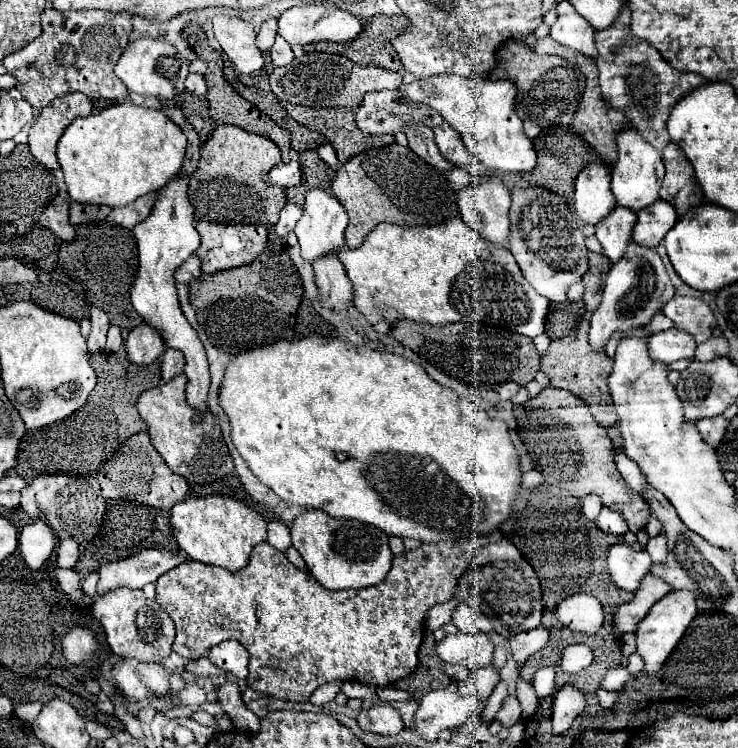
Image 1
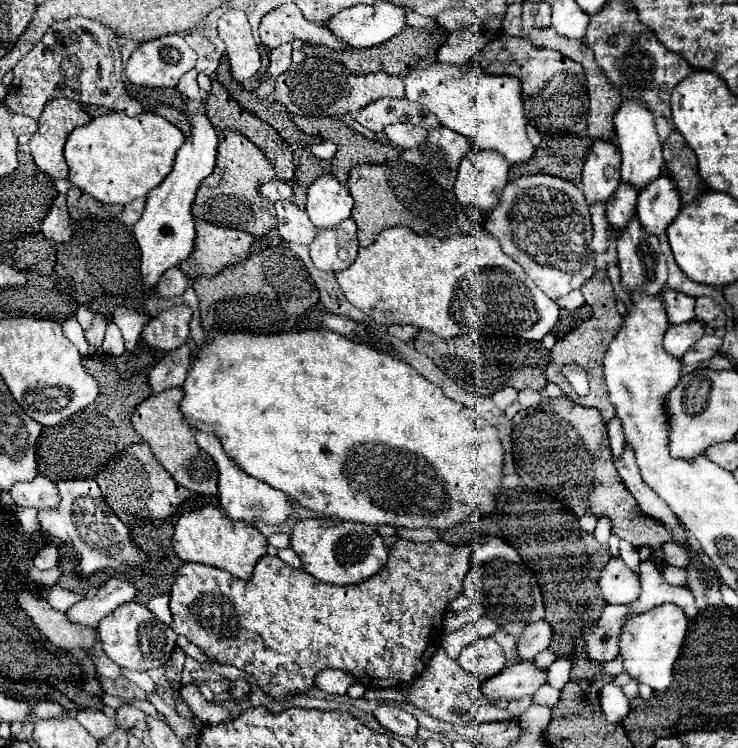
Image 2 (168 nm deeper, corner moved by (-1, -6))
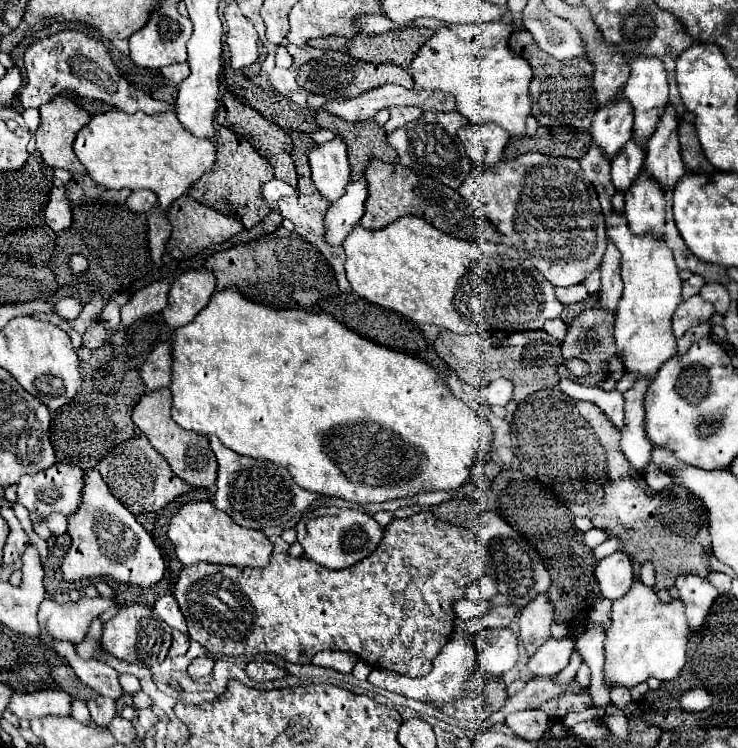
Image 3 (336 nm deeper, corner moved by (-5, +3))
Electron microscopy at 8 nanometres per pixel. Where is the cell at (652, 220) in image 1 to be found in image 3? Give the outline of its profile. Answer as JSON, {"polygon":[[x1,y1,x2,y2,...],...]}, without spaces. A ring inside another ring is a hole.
{"polygon":[[670,102,666,104,664,114,660,116,660,122,648,142,644,168,660,182,664,190,674,188,686,172,678,144,678,114]]}

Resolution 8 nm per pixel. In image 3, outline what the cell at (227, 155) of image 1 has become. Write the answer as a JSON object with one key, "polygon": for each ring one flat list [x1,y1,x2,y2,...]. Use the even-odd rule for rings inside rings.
{"polygon":[[218,132,216,142,218,142,218,160,214,170,200,176,196,184,188,190,188,196,200,204,206,204,222,214,236,218,238,222,242,222,244,228,252,228,270,212,270,206,262,198,260,188,264,182,270,182,274,178,272,166,248,144,246,138,240,138,240,134]]}

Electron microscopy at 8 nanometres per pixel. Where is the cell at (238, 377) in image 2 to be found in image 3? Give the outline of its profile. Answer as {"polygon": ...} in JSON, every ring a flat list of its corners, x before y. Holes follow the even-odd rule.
{"polygon":[[228,286,220,292,214,292,212,300,196,314,192,322,174,330,170,392,172,392,172,410,170,410,172,420,184,430,192,430,206,436,216,434,226,448,242,456,272,460,276,464,286,466,292,478,304,490,344,498,356,504,386,502,392,498,406,498,406,496,432,492,432,490,454,490,462,486,466,478,470,478,472,462,476,462,480,452,490,452,494,442,490,426,480,416,476,416,462,400,454,398,448,384,442,378,438,378,438,374,426,362,412,358,408,354,390,350,386,346,380,346,368,338,362,338,360,334,348,330,344,324,334,320,330,314,324,314,324,312,310,314,302,308,274,310,260,302,248,300,246,296,242,296,242,292,236,286]]}

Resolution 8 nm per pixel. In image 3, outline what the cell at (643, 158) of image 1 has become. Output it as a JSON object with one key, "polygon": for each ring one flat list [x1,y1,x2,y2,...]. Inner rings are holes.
{"polygon":[[634,56,630,60,630,78,624,86,624,96,634,106,634,136,650,138,652,130,656,130,656,122,660,122,660,114,668,102,668,80,664,62,656,56]]}

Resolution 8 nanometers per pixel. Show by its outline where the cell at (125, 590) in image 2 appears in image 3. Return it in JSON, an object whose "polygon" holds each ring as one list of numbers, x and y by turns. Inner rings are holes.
{"polygon":[[46,598,38,610,40,634,38,642,48,644,50,640,64,640,72,644,80,644,86,638,88,626,92,618,104,614,112,604,110,598,78,598,74,602,58,604,52,598]]}

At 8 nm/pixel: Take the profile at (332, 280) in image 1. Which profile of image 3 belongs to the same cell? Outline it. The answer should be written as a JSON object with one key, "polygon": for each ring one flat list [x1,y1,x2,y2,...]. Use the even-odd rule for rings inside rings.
{"polygon":[[366,180,350,182,346,186,346,192,330,204,324,226,326,226,326,242,332,246,338,246,344,242,348,232,360,222,364,214,364,202,368,198,368,188]]}

